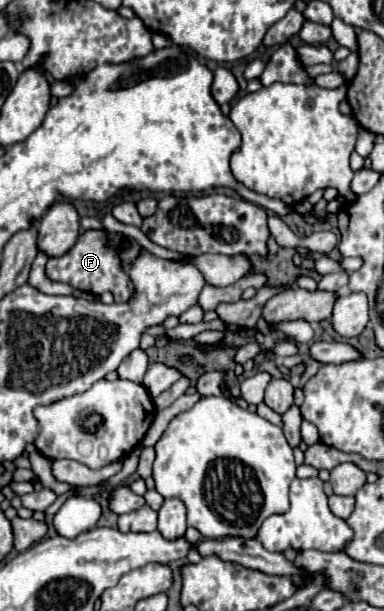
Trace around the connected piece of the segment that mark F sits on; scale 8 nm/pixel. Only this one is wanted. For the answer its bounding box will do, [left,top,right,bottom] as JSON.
[46,230,132,302]

